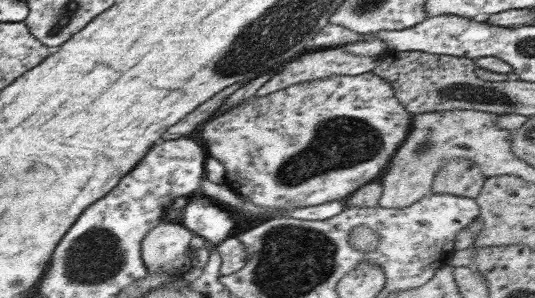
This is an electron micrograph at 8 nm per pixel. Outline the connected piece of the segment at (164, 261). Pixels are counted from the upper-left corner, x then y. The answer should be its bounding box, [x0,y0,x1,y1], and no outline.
[144,219,195,275]

